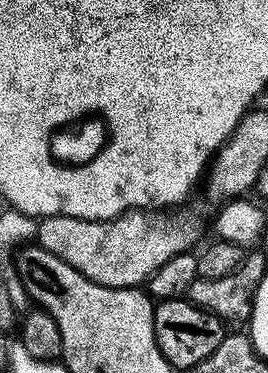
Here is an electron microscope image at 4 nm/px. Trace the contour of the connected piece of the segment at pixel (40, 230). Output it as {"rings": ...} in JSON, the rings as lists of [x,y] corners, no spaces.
{"rings":[[[130,211],[109,221],[79,219],[71,215],[42,217],[37,222],[36,244],[59,255],[91,283],[112,289],[144,286],[149,276],[171,255],[190,252],[197,241],[197,221],[185,211]]]}

